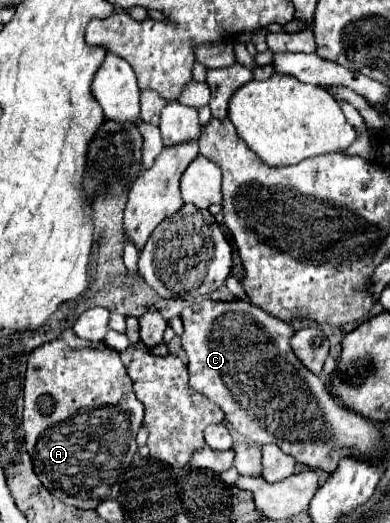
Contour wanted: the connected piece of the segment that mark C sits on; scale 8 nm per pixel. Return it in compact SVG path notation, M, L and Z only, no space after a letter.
M242 299L202 301L196 307L186 307L180 319L184 323L180 339L182 349L188 355L190 389L216 403L224 411L226 421L232 423L240 435L246 435L260 447L274 443L298 463L324 469L328 473L336 469L338 459L346 457L346 453L358 453L358 449L370 449L370 445L374 445L374 423L338 403L322 379L298 361L290 347L290 339L294 337L294 329L290 325Z

